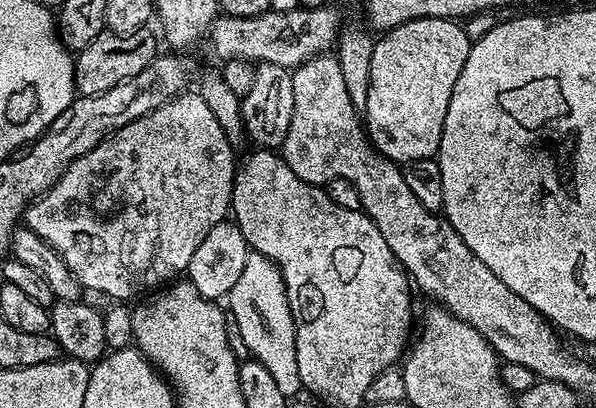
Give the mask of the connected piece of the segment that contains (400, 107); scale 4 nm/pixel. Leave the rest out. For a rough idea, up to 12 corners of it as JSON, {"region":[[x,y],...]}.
{"region":[[450,18],[376,38],[362,114],[394,163],[439,155],[473,43]]}

